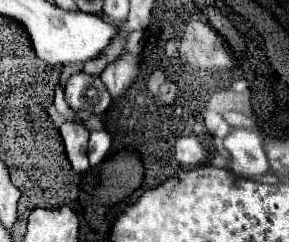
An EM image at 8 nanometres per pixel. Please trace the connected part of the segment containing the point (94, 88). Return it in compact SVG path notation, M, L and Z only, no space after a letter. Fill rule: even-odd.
M84 72L72 74L64 86L64 98L70 108L102 114L110 106L110 94L100 76L88 76Z

